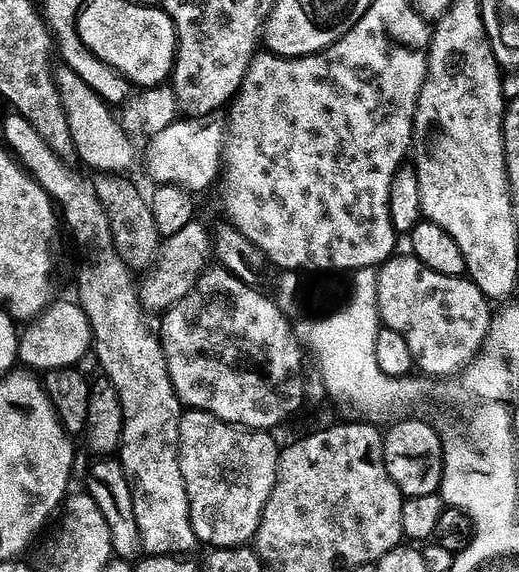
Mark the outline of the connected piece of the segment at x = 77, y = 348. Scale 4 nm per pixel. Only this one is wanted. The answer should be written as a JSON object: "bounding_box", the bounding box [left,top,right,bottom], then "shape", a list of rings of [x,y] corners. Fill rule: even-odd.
{"bounding_box":[18,301,94,373],"shape":[[[55,301],[44,314],[38,316],[29,324],[27,331],[21,332],[18,340],[18,360],[23,368],[35,373],[49,373],[64,371],[79,366],[85,355],[91,354],[94,345],[92,325],[84,313],[84,309],[77,302],[61,303]]]}

